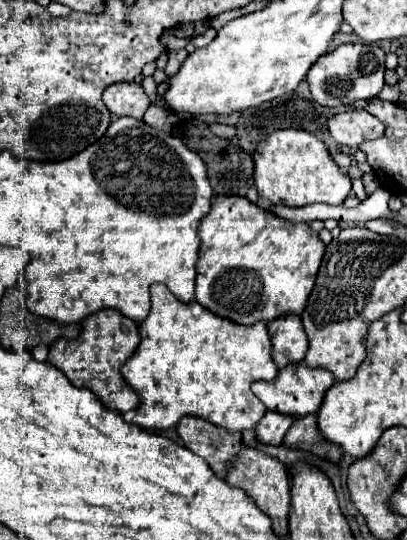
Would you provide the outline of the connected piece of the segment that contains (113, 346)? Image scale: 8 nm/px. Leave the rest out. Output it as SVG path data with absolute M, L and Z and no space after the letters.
M105 308L81 322L81 332L77 338L67 340L59 338L49 346L49 360L57 366L73 386L89 388L109 410L117 410L119 414L127 410L135 410L139 406L139 394L123 380L121 366L135 352L139 344L137 322L123 316L119 310Z

